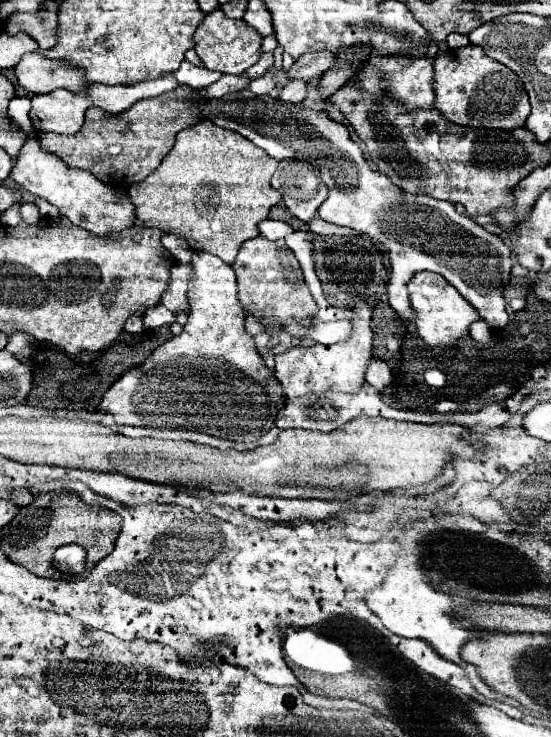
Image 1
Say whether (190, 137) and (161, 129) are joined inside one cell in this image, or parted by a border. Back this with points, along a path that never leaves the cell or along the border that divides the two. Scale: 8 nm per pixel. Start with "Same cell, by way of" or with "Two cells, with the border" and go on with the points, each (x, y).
Two cells, with the border (126, 191), (130, 185), (145, 179), (154, 169), (157, 169), (162, 159), (174, 147), (176, 135), (182, 129), (196, 125), (199, 120)

